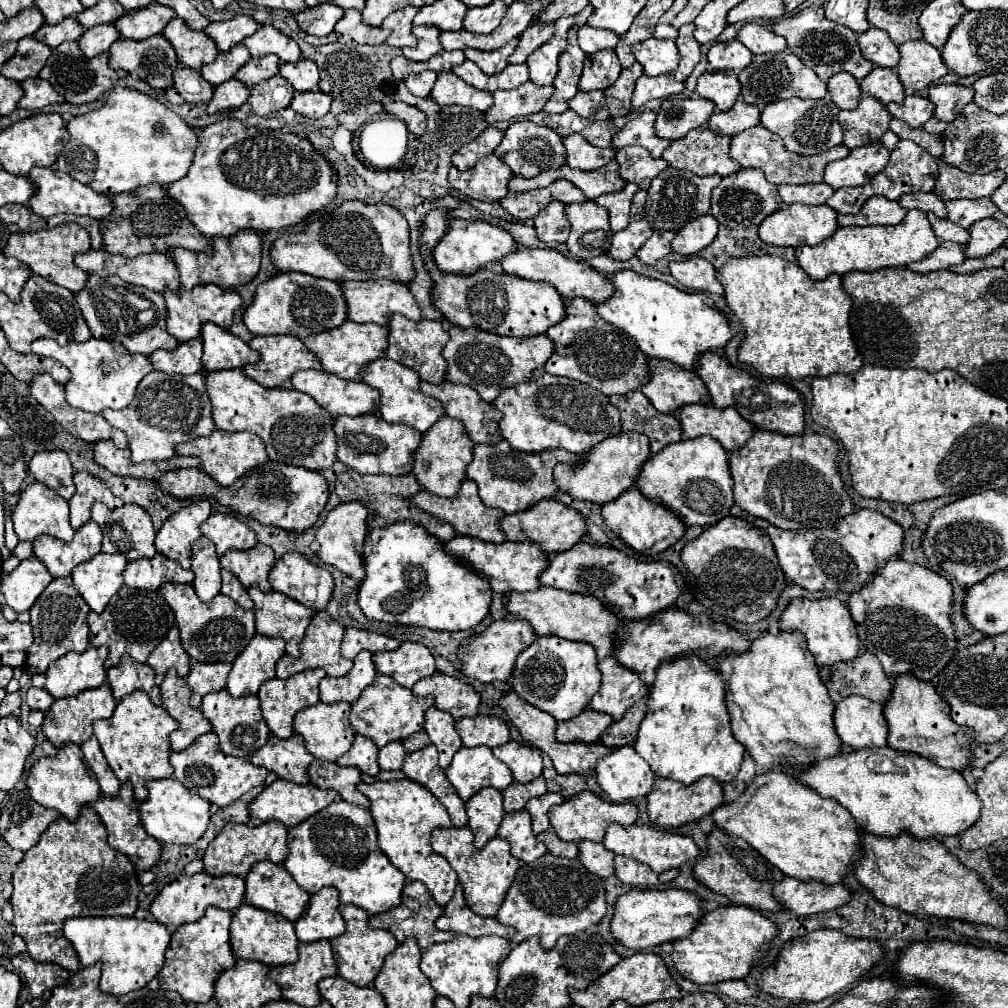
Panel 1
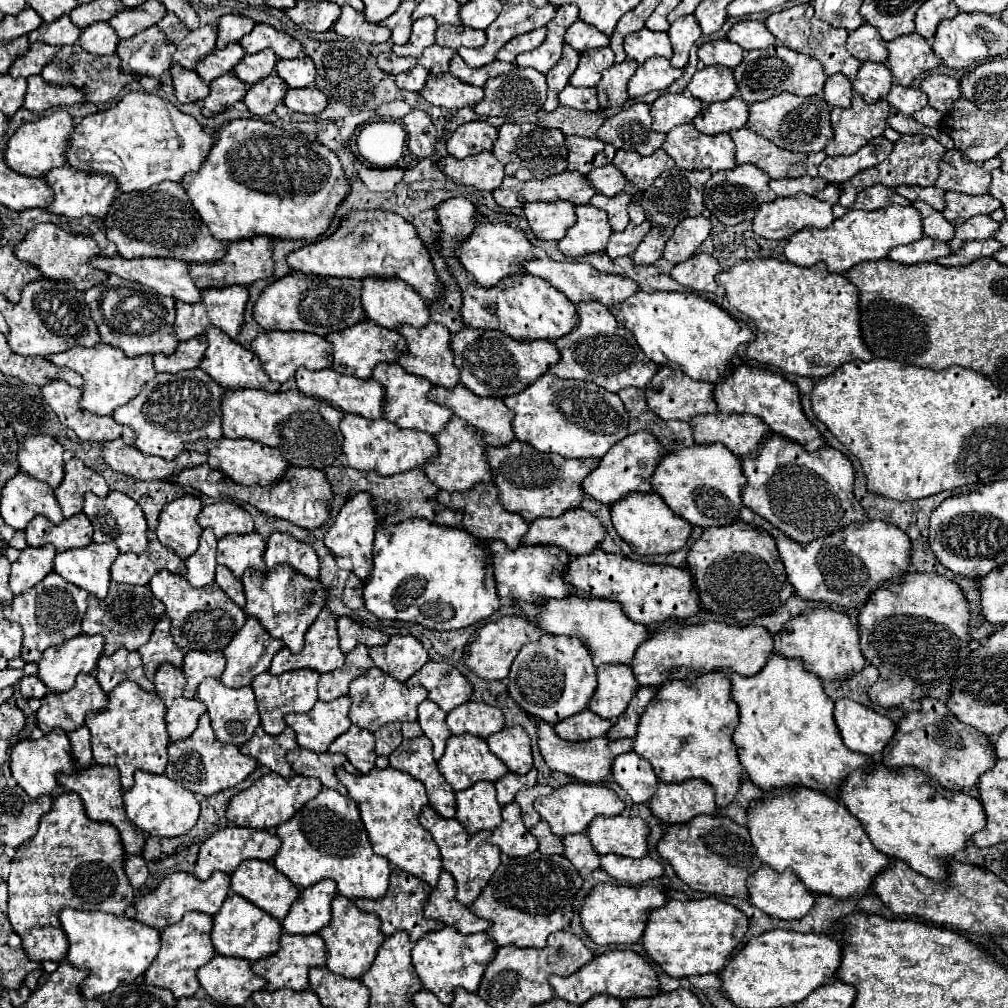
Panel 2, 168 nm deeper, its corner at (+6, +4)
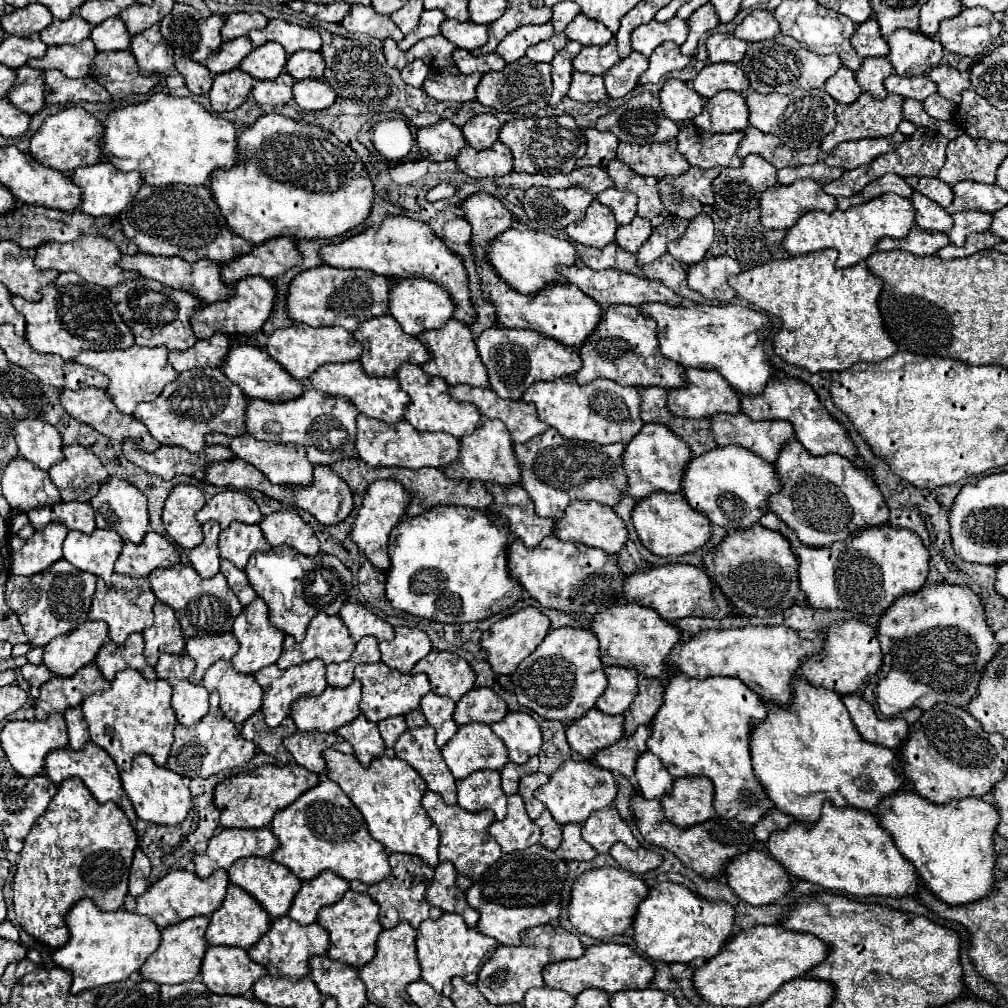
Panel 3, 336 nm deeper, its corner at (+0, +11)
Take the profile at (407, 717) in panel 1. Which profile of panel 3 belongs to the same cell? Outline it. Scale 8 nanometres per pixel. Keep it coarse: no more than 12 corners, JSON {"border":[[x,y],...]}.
{"border":[[359,664],[361,712],[381,722],[417,710],[427,674]]}

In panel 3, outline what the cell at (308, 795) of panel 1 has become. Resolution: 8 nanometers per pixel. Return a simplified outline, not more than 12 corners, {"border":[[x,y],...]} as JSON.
{"border":[[295,762],[257,766],[213,790],[221,828],[265,828],[319,784]]}

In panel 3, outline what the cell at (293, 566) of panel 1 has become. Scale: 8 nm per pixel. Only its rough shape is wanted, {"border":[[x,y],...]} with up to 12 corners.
{"border":[[295,510],[259,522],[271,546],[319,554],[319,540]]}

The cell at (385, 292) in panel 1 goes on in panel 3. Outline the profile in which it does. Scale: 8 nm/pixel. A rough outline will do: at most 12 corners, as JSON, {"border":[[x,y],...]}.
{"border":[[423,278],[395,280],[389,314],[407,334],[445,326],[449,292]]}

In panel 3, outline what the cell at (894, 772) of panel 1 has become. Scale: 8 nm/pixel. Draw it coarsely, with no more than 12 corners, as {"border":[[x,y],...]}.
{"border":[[917,792],[879,812],[949,906],[995,888],[995,806]]}

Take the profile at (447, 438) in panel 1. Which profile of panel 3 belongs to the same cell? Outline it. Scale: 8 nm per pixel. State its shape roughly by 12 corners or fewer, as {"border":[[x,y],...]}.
{"border":[[483,420],[461,440],[451,478],[501,486],[521,482],[513,438]]}

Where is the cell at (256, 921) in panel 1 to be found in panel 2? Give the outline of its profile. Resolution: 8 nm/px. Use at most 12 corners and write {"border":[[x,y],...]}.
{"border":[[233,891],[213,917],[221,955],[259,961],[281,949],[281,921]]}

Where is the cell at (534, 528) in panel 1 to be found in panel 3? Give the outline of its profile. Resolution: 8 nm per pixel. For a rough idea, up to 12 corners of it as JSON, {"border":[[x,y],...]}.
{"border":[[575,502],[555,536],[617,554],[629,532],[611,506]]}

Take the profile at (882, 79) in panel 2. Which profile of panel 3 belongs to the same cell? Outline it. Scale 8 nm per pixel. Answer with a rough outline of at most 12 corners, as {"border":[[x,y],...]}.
{"border":[[865,58],[855,78],[863,92],[883,100],[887,58]]}

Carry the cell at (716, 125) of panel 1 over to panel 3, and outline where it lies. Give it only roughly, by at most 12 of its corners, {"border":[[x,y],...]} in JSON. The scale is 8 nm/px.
{"border":[[719,92],[705,100],[693,124],[707,132],[749,126],[745,98]]}

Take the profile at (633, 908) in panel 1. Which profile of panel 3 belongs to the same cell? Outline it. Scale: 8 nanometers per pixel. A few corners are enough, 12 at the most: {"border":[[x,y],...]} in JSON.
{"border":[[593,868],[571,886],[569,922],[605,940],[631,928],[647,884]]}

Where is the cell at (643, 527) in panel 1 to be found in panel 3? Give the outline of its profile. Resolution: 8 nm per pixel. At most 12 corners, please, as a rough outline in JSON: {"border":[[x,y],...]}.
{"border":[[681,492],[637,502],[633,524],[655,556],[703,548],[711,522]]}

